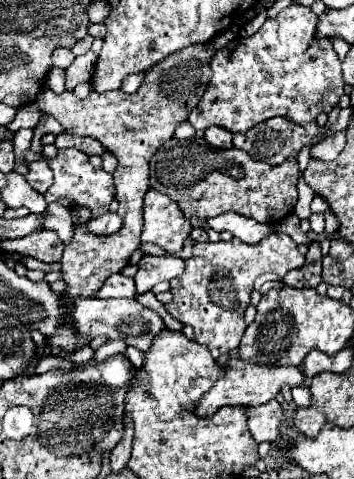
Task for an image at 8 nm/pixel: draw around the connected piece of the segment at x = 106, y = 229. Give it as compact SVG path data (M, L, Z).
M111 211L97 217L97 219L89 219L89 223L87 223L89 231L95 235L113 235L121 229L121 225L123 225L121 217L117 213L111 213Z

